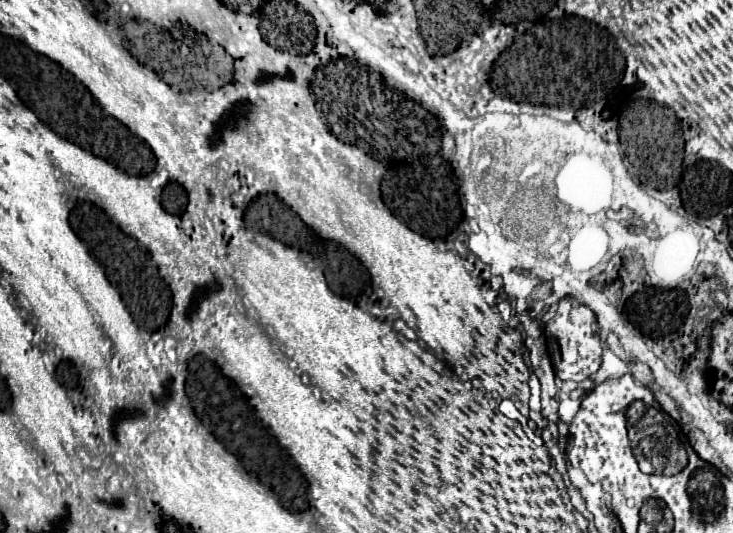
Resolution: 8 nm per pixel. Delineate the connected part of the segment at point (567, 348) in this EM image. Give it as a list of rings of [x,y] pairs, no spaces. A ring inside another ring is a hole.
[[[563,298],[557,306],[557,312],[555,316],[547,322],[547,332],[545,331],[545,325],[542,327],[544,329],[544,334],[546,336],[546,346],[547,351],[550,355],[552,366],[555,370],[555,376],[559,378],[567,378],[566,380],[585,380],[589,378],[593,372],[599,370],[601,366],[601,352],[603,352],[603,344],[599,338],[593,336],[593,322],[595,322],[595,314],[587,308],[587,306],[581,306],[581,308],[573,308],[571,306],[571,300],[569,298]]]

